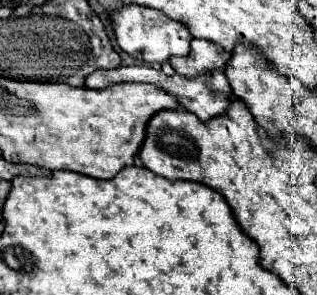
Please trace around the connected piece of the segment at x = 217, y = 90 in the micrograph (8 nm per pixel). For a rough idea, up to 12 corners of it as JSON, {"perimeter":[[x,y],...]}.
{"perimeter":[[153,67],[97,69],[85,87],[155,83],[201,121],[225,113],[223,71],[167,77]]}

